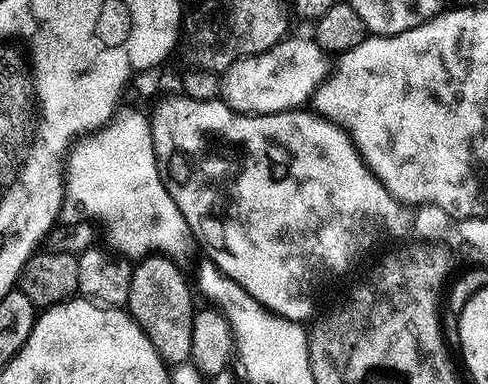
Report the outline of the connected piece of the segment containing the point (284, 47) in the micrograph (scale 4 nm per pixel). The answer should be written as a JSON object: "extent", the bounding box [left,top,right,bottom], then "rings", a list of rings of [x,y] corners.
{"extent":[219,36,327,115],"rings":[[[286,36],[278,45],[262,53],[230,60],[229,66],[219,73],[220,100],[237,113],[250,115],[302,108],[327,76],[327,54],[308,36],[293,36]]]}

